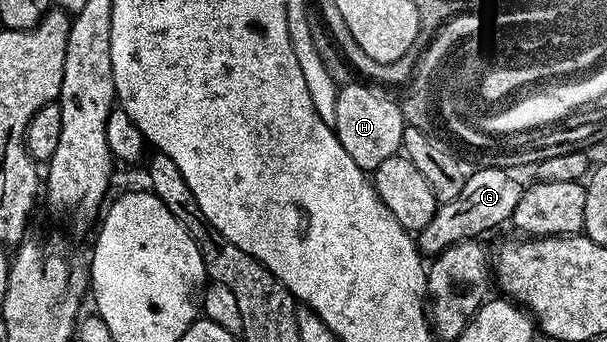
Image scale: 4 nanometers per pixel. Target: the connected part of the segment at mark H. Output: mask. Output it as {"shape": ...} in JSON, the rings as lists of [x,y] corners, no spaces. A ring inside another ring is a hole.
{"shape":[[[351,82],[343,84],[338,89],[336,98],[336,118],[332,125],[334,133],[338,135],[340,146],[348,150],[348,155],[352,157],[352,162],[360,166],[362,171],[373,173],[384,158],[392,158],[399,155],[402,147],[402,130],[404,119],[402,112],[398,109],[398,104],[394,100],[389,100],[382,92],[377,92],[369,83]]]}

